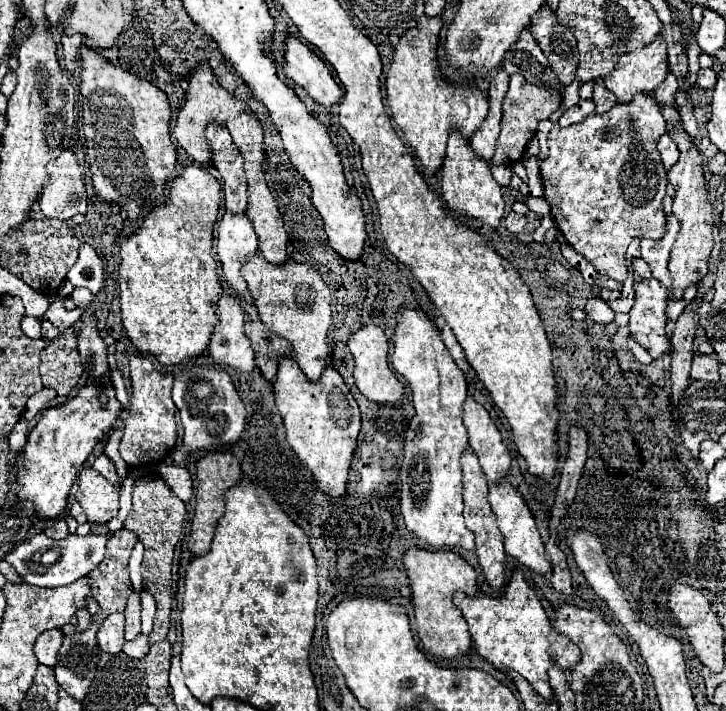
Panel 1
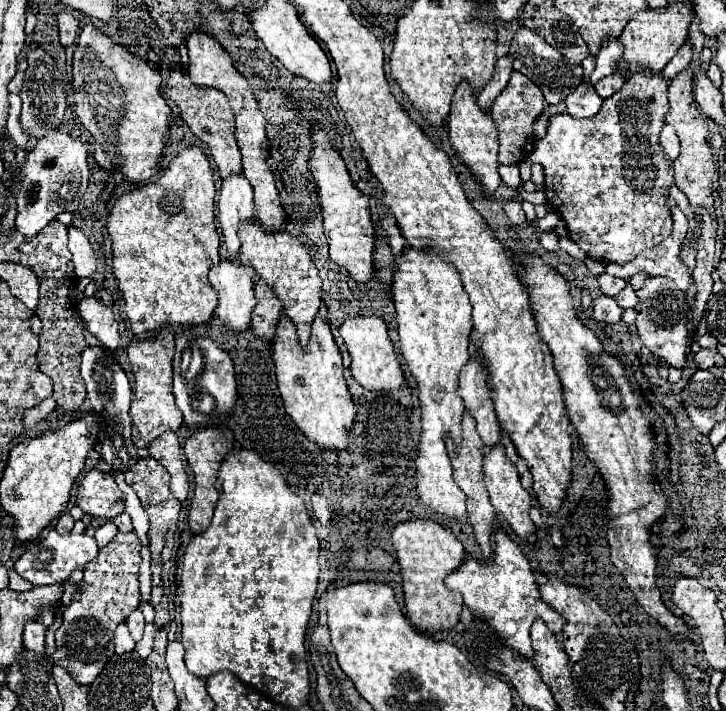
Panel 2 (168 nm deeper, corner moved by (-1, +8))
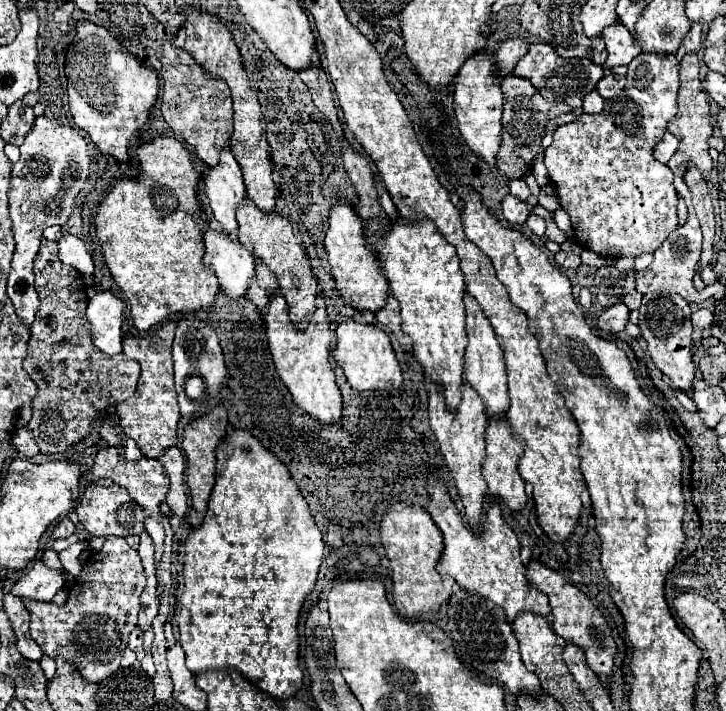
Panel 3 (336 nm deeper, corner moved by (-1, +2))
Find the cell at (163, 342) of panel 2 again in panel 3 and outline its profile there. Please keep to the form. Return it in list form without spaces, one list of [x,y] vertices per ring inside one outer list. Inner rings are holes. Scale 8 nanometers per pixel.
[[[165,322],[151,336],[127,336],[123,340],[123,354],[133,358],[141,366],[141,376],[137,382],[137,392],[119,404],[121,426],[141,448],[145,458],[157,458],[167,446],[177,444],[177,422],[181,418],[177,406],[177,394],[173,388],[173,360],[171,360],[171,342],[175,334],[175,322]],[[133,404],[133,406],[129,406]],[[147,404],[147,406],[135,406]]]

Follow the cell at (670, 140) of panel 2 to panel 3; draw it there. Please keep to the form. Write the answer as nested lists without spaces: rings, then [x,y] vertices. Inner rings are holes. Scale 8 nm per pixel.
[[[663,134],[663,138],[657,142],[657,146],[653,148],[653,154],[655,154],[655,158],[659,160],[659,162],[663,162],[663,164],[667,164],[669,162],[669,158],[677,152],[677,148],[679,148],[679,140],[673,136],[673,134]]]

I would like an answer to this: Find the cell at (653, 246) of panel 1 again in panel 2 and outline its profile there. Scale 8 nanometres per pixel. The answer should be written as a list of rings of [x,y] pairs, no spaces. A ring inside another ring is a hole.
[[[679,206],[671,210],[671,216],[673,216],[673,232],[663,244],[659,244],[657,248],[647,248],[635,260],[625,264],[609,262],[605,266],[605,272],[619,278],[629,278],[637,272],[645,272],[647,276],[665,276],[671,278],[683,292],[687,292],[691,286],[691,274],[687,264],[683,264],[679,252],[685,244],[689,222],[687,216],[679,210]]]

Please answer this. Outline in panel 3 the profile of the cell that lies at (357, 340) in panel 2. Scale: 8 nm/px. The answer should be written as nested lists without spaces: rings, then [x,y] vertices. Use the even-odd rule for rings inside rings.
[[[343,320],[337,326],[337,346],[335,346],[333,354],[337,356],[337,364],[347,372],[349,384],[353,388],[357,388],[359,392],[363,392],[363,390],[395,392],[403,382],[401,368],[399,368],[393,348],[391,348],[389,336],[373,324],[365,324],[365,322],[357,322],[357,320]]]

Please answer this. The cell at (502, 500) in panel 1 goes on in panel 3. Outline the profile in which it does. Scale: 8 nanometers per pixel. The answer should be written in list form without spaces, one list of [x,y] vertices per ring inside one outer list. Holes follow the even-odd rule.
[[[497,420],[497,422],[489,422],[489,426],[487,426],[485,444],[487,444],[487,458],[483,462],[483,478],[489,484],[489,494],[499,496],[499,500],[505,502],[509,506],[509,510],[521,512],[527,504],[525,484],[517,472],[517,460],[523,452],[523,442],[513,438],[511,428],[505,420]]]

